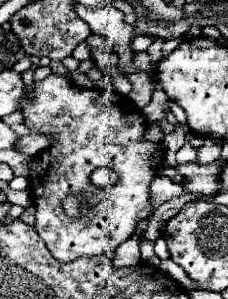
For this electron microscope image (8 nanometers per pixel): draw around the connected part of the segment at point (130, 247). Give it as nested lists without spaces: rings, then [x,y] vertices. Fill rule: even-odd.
[[[148,220],[141,221],[133,237],[127,239],[125,243],[121,243],[121,247],[115,251],[113,267],[127,267],[127,265],[139,263],[139,238],[147,224]]]

